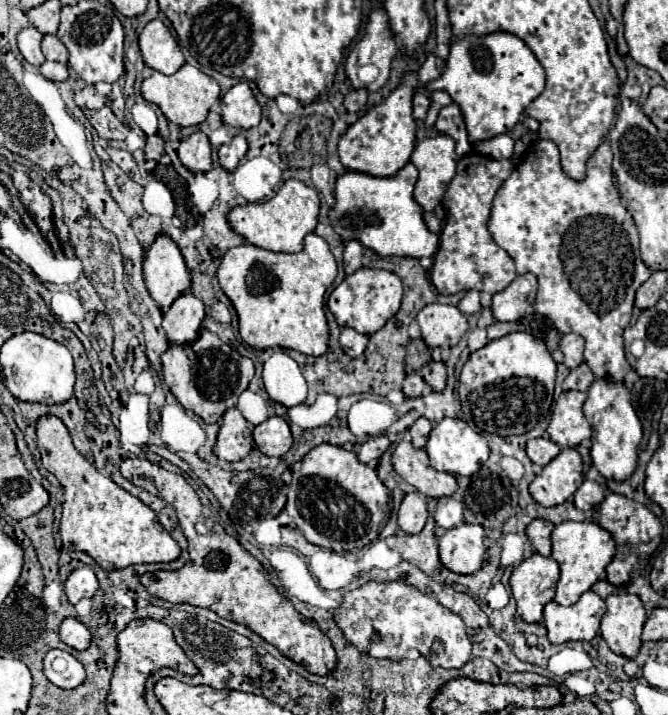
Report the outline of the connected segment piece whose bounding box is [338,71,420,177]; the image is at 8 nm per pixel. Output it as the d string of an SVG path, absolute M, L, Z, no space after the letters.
M408 71L402 75L400 85L384 97L380 103L370 107L348 131L340 137L338 153L346 169L356 169L362 173L372 173L376 177L390 177L396 169L402 169L414 149L416 141L416 123L412 117L412 97L418 89L418 75Z

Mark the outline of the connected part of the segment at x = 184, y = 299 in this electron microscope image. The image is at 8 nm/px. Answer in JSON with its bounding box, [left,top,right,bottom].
[162,293,204,345]

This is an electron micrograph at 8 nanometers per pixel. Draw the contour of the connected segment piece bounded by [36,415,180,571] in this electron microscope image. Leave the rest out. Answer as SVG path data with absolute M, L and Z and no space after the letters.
M44 415L36 423L42 465L56 475L64 487L64 513L60 521L62 545L88 553L102 569L124 569L136 563L170 563L180 555L180 547L158 523L156 513L138 497L118 487L102 475L74 447L66 425L56 415Z

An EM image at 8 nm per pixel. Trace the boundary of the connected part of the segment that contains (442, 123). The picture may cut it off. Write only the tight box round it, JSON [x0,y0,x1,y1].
[436,105,472,157]

